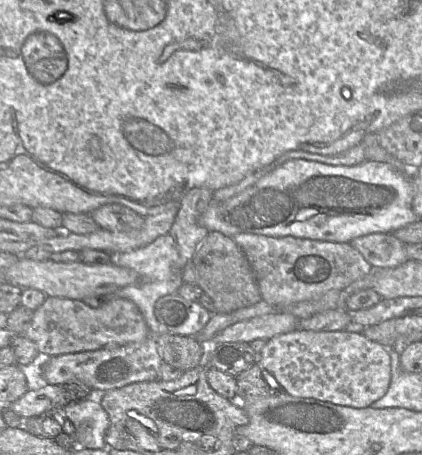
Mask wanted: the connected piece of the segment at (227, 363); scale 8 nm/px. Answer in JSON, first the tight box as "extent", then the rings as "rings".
{"extent":[209,342,258,377],"rings":[[[225,342],[209,351],[209,366],[236,377],[253,364],[258,355],[246,342]]]}

